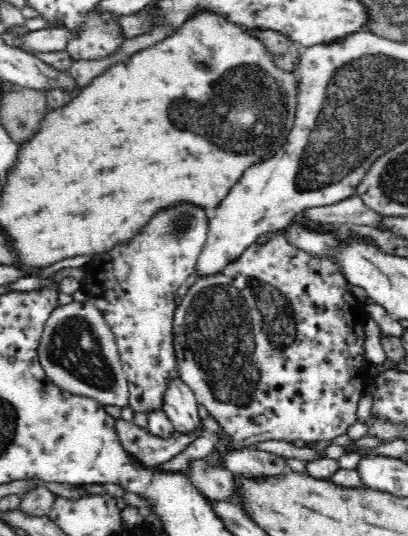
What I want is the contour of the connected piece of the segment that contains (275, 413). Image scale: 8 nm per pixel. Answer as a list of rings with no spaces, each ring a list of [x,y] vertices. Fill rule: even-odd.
[[[278,231],[278,232],[275,232],[275,233],[274,233],[274,235],[273,235],[273,236],[272,236],[272,238],[271,238],[271,239],[270,239],[270,241],[268,241],[268,242],[267,242],[267,243],[265,243],[265,244],[257,244],[257,243],[253,243],[253,244],[252,244],[252,245],[250,245],[250,246],[249,246],[249,247],[248,247],[248,248],[247,248],[247,249],[246,249],[246,250],[244,250],[244,252],[242,252],[242,254],[238,254],[238,258],[234,258],[234,259],[231,259],[231,260],[230,260],[230,262],[226,262],[226,266],[222,266],[222,268],[220,268],[220,270],[218,270],[218,272],[216,272],[216,274],[204,274],[204,275],[198,275],[198,276],[197,276],[197,277],[196,277],[196,281],[195,281],[195,282],[194,282],[194,284],[192,284],[192,285],[191,285],[191,286],[190,286],[190,287],[189,287],[189,290],[188,290],[188,292],[187,292],[187,293],[186,293],[186,294],[184,294],[184,295],[183,295],[183,298],[182,298],[182,302],[180,302],[180,304],[178,304],[178,306],[176,306],[176,309],[175,309],[175,310],[174,310],[174,314],[173,314],[173,322],[172,322],[172,347],[174,347],[174,354],[172,354],[172,355],[174,355],[174,361],[176,361],[176,370],[177,370],[177,373],[178,373],[178,375],[179,375],[179,377],[180,377],[180,378],[181,378],[181,379],[182,379],[182,380],[183,380],[183,381],[184,381],[184,382],[185,382],[185,383],[186,383],[186,384],[187,384],[187,385],[188,385],[188,386],[189,386],[189,387],[190,387],[190,388],[191,388],[191,389],[192,389],[192,391],[194,391],[194,394],[195,394],[195,397],[196,397],[196,400],[197,400],[197,401],[198,401],[198,404],[203,404],[203,405],[204,405],[204,406],[205,406],[205,407],[206,407],[206,408],[207,408],[207,410],[208,410],[208,412],[209,412],[209,414],[210,414],[210,415],[211,415],[211,416],[212,416],[212,417],[214,417],[214,418],[215,418],[215,419],[216,419],[216,420],[217,420],[217,421],[218,421],[218,422],[219,422],[219,424],[220,424],[220,426],[222,426],[222,428],[223,428],[223,429],[224,429],[224,430],[225,430],[225,432],[226,432],[226,433],[227,433],[227,434],[228,434],[228,435],[229,435],[229,439],[228,439],[228,440],[229,440],[229,442],[228,442],[228,444],[227,444],[227,447],[223,447],[223,446],[222,446],[222,445],[221,445],[221,443],[220,443],[220,444],[219,444],[219,445],[218,445],[218,446],[217,446],[217,448],[228,448],[228,447],[235,447],[235,448],[236,448],[236,449],[240,449],[240,448],[243,448],[243,447],[250,447],[250,446],[251,446],[251,445],[254,445],[254,444],[256,444],[256,443],[258,443],[258,442],[264,442],[264,441],[265,441],[265,440],[284,440],[284,441],[295,441],[295,442],[298,442],[298,443],[305,443],[305,444],[308,444],[308,443],[316,443],[316,442],[322,442],[322,440],[332,440],[332,439],[333,439],[333,438],[336,438],[336,436],[342,436],[342,434],[346,434],[346,429],[347,429],[347,428],[348,428],[348,426],[350,426],[350,425],[351,425],[351,424],[353,424],[353,423],[354,423],[354,422],[355,422],[355,421],[356,421],[356,420],[357,420],[357,419],[356,419],[356,409],[357,409],[357,402],[358,402],[358,400],[360,400],[360,397],[361,397],[361,396],[362,396],[362,395],[363,395],[363,393],[364,393],[364,390],[365,390],[365,388],[366,388],[366,380],[367,380],[367,379],[369,379],[369,378],[371,378],[371,377],[370,377],[370,375],[369,375],[369,365],[370,365],[370,362],[369,362],[369,361],[368,361],[368,359],[367,359],[367,358],[366,358],[366,355],[365,355],[365,351],[364,351],[364,347],[363,347],[363,346],[364,346],[364,337],[365,337],[365,334],[364,334],[364,323],[365,323],[365,320],[366,320],[366,319],[367,319],[367,318],[368,318],[368,315],[367,315],[367,314],[366,314],[366,312],[365,312],[365,308],[364,308],[364,307],[363,307],[363,305],[362,305],[362,303],[361,303],[361,302],[360,302],[360,301],[358,301],[358,300],[356,300],[356,298],[355,298],[355,297],[354,297],[354,294],[352,294],[352,292],[351,292],[351,291],[350,291],[350,287],[351,287],[351,285],[352,285],[352,284],[351,284],[351,283],[350,283],[350,282],[349,282],[349,280],[348,280],[348,279],[347,279],[347,278],[346,278],[346,275],[345,275],[345,273],[344,273],[344,270],[342,270],[342,267],[341,267],[341,263],[338,263],[338,262],[336,262],[336,261],[334,261],[334,259],[333,259],[333,260],[332,260],[332,259],[329,259],[329,258],[328,258],[328,256],[318,256],[318,255],[316,255],[316,254],[314,254],[314,255],[312,255],[312,254],[310,254],[310,253],[307,253],[307,252],[306,252],[306,251],[304,251],[304,250],[302,250],[302,249],[300,249],[300,248],[299,248],[299,247],[296,247],[296,246],[295,246],[295,245],[293,245],[293,244],[292,244],[292,243],[289,243],[289,240],[288,240],[288,238],[287,238],[287,236],[286,236],[286,235],[285,235],[285,234],[284,234],[284,232],[282,232],[282,231]],[[268,340],[280,340],[280,344],[276,344],[276,346],[274,346],[274,348],[278,348],[278,346],[280,346],[280,352],[278,352],[278,350],[274,350],[274,348],[272,348],[272,346],[270,346],[270,342],[268,342]]]

